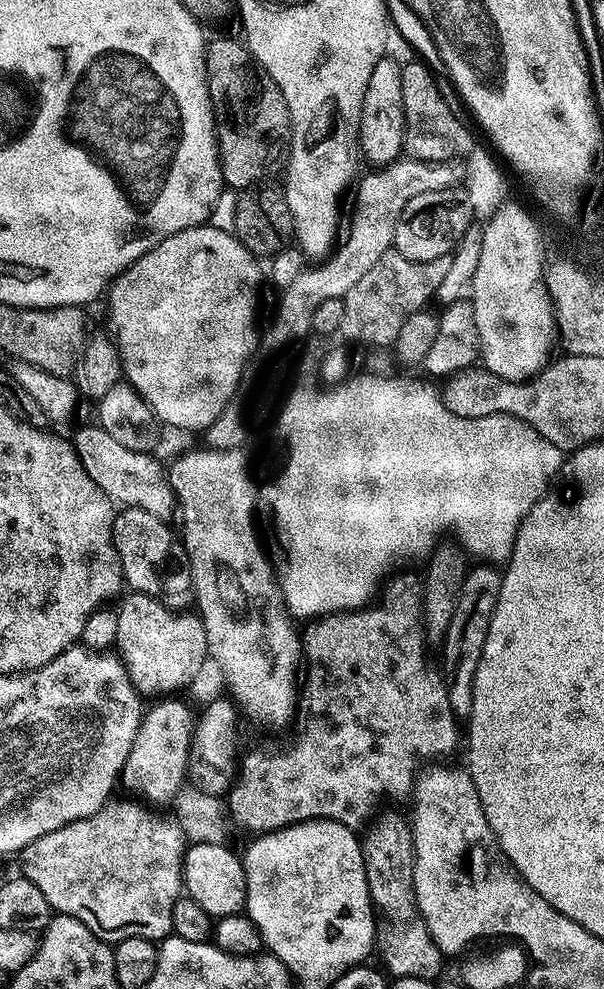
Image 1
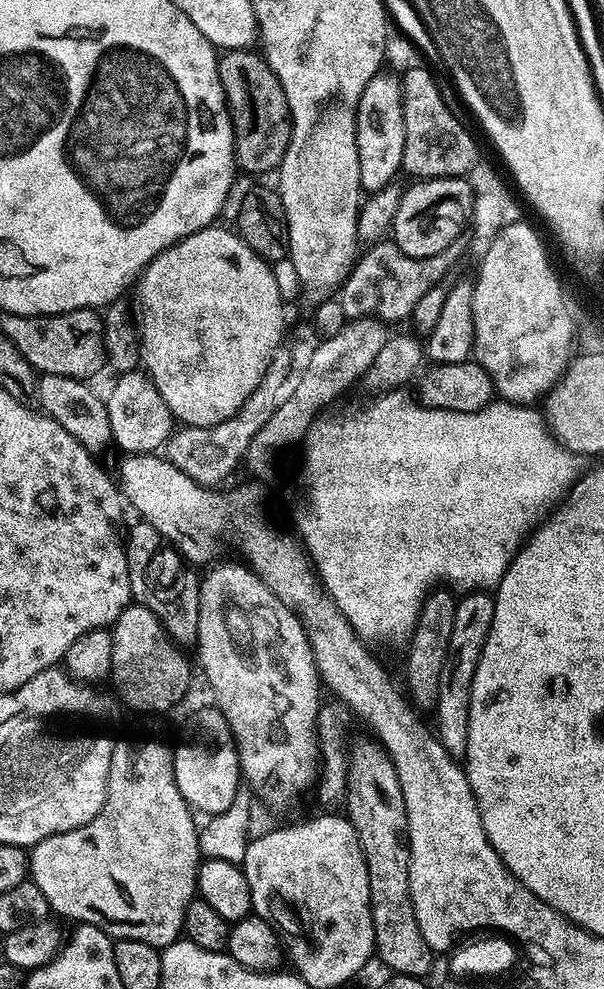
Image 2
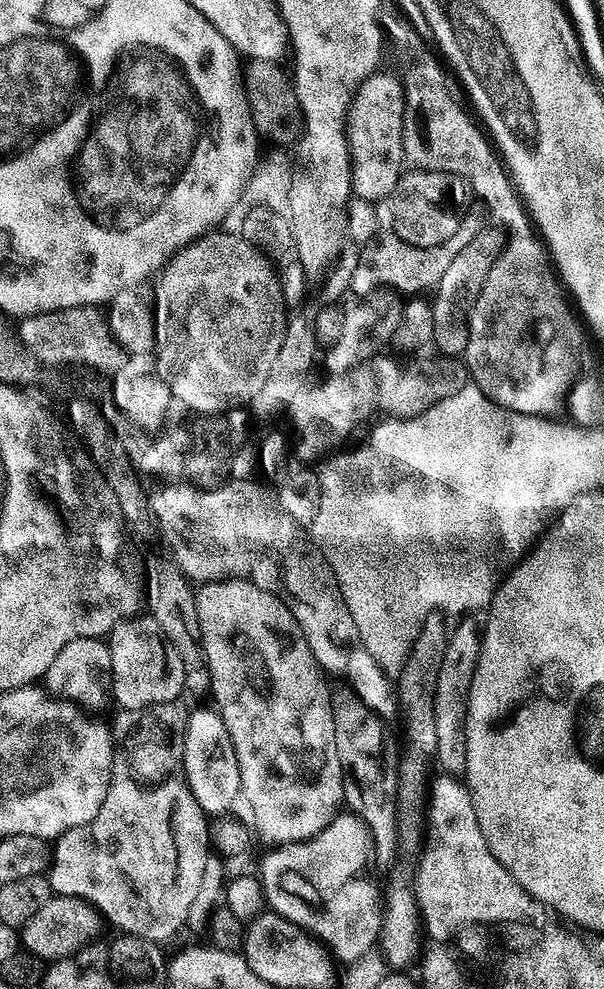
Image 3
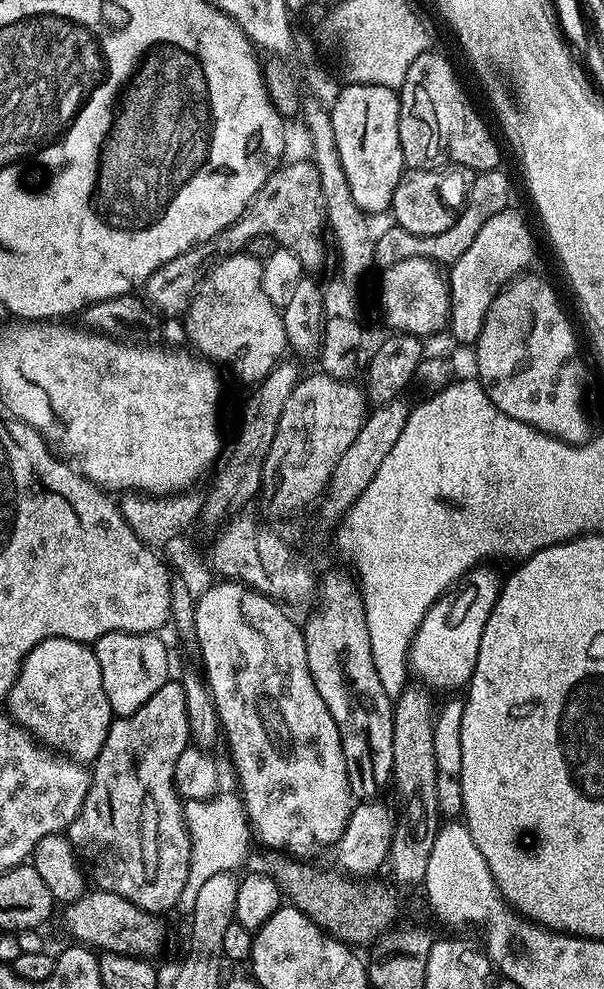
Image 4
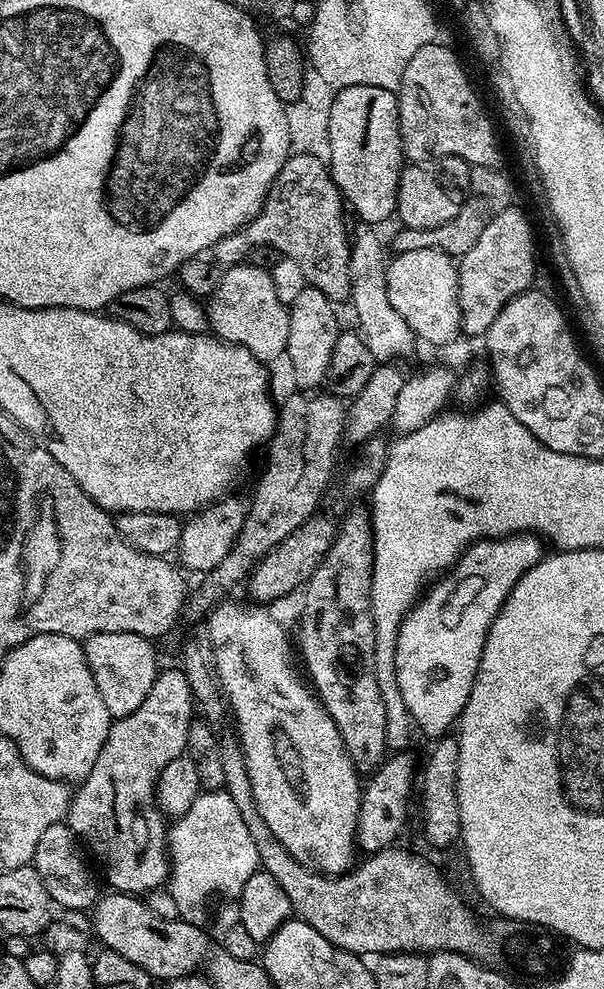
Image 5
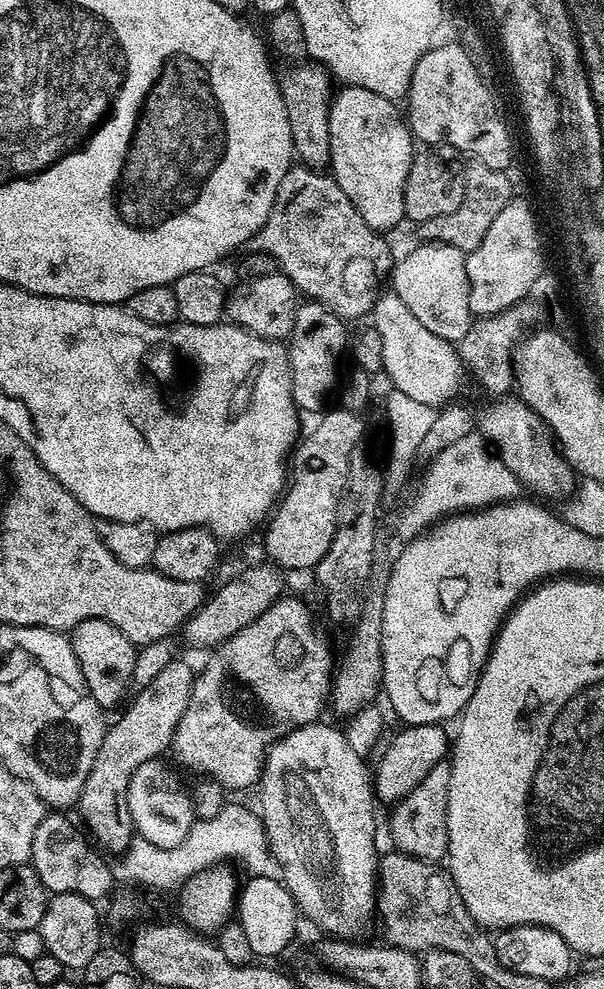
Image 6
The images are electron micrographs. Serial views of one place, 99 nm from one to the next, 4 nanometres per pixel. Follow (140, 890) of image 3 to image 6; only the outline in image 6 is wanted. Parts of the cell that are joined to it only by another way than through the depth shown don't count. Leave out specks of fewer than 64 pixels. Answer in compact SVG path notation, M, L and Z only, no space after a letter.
M183 658L172 660L170 666L161 670L158 678L150 682L150 686L139 689L136 697L131 697L132 705L113 724L111 721L105 731L102 746L98 746L94 766L90 766L90 774L82 786L78 801L79 819L82 824L84 819L83 827L101 849L109 848L120 854L131 845L134 829L127 808L127 787L130 786L131 776L142 766L142 762L163 757L163 752L169 751L174 730L190 702L193 679L194 668Z

